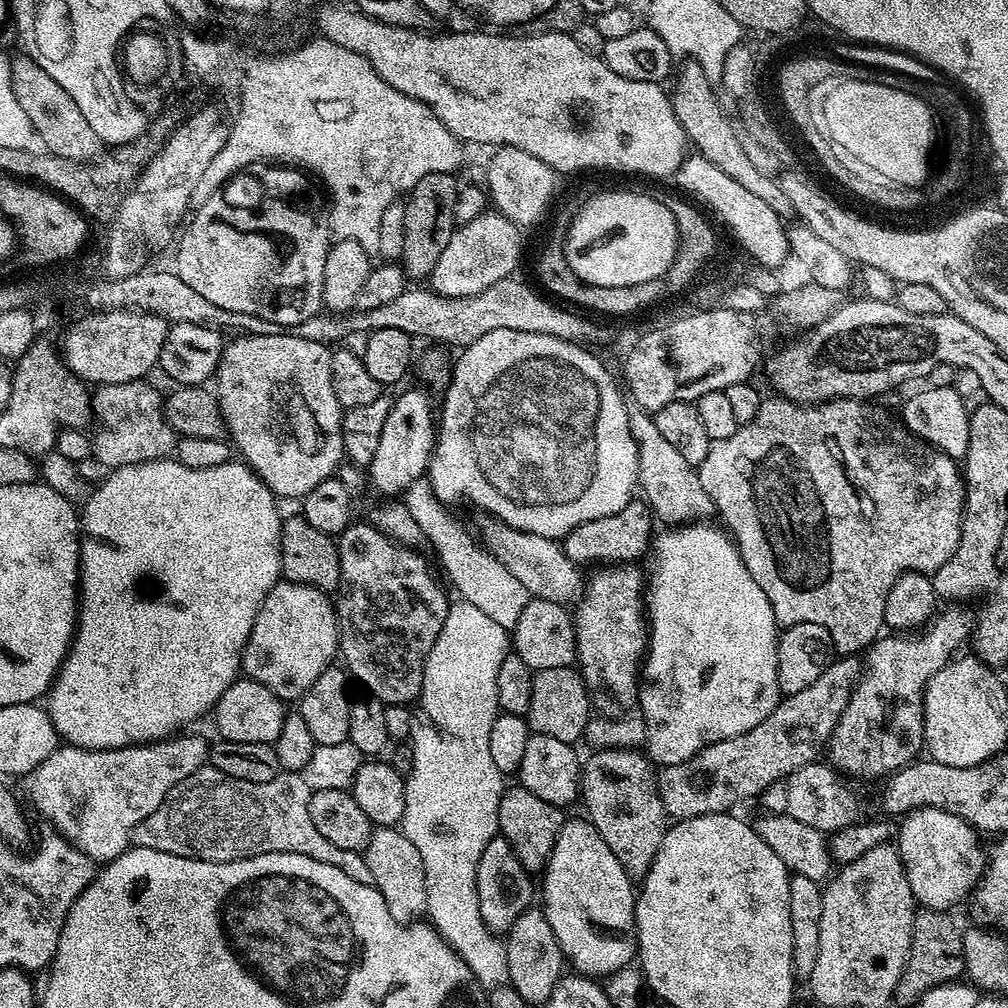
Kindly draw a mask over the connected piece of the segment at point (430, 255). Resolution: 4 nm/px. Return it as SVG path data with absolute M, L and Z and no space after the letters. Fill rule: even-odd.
M439 172L420 178L404 202L404 247L400 256L400 265L405 275L419 274L422 280L427 279L440 254L450 242L456 229L453 206L456 204L458 184L451 173Z

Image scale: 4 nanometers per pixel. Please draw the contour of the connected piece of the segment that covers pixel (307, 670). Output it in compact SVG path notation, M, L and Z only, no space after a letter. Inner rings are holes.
M285 579L277 582L270 594L266 594L244 647L243 675L254 682L262 682L262 686L266 686L266 690L273 692L279 700L299 702L306 690L310 690L310 686L318 682L318 674L333 667L335 660L332 659L337 659L338 656L340 626L333 601L328 600L331 600L329 593L321 592L313 584L295 584Z

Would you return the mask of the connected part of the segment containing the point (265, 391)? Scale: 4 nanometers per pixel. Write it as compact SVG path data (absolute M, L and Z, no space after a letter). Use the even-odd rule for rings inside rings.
M293 334L277 336L237 335L224 346L214 377L214 395L219 400L227 435L239 459L277 498L299 501L318 482L333 479L345 459L343 420L345 413L335 397L331 380L333 349Z

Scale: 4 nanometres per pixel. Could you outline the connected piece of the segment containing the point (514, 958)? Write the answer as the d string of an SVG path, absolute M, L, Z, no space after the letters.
M533 906L518 914L514 926L510 926L506 934L504 949L508 963L508 983L518 990L518 994L522 994L525 1005L544 1005L546 998L554 994L554 986L565 971L566 961L564 951L558 946L558 938L554 938L554 930L550 930L550 922L543 907Z

